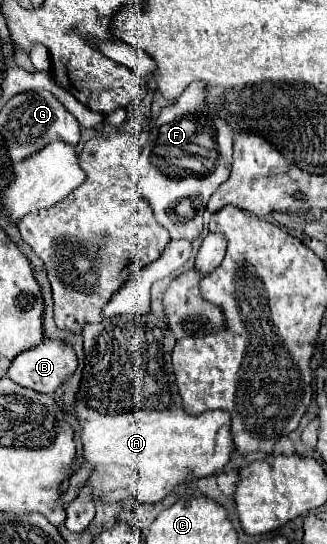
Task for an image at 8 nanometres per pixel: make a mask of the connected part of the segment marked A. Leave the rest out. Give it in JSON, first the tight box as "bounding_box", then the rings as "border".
{"bounding_box":[75,311,235,503],"border":[[[151,311],[147,315],[117,315],[99,323],[87,323],[83,329],[87,363],[77,393],[75,415],[81,421],[85,459],[93,465],[89,483],[93,487],[95,499],[125,501],[133,497],[137,501],[157,503],[179,483],[213,475],[231,459],[231,453],[235,449],[231,435],[231,413],[215,409],[191,415],[181,407],[181,397],[171,363],[175,345],[173,333],[169,331],[171,329],[167,319]]]}

